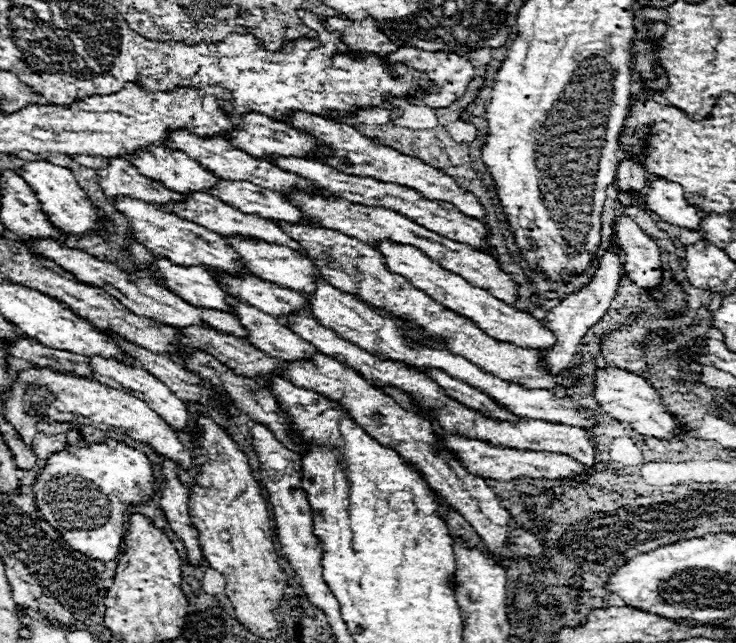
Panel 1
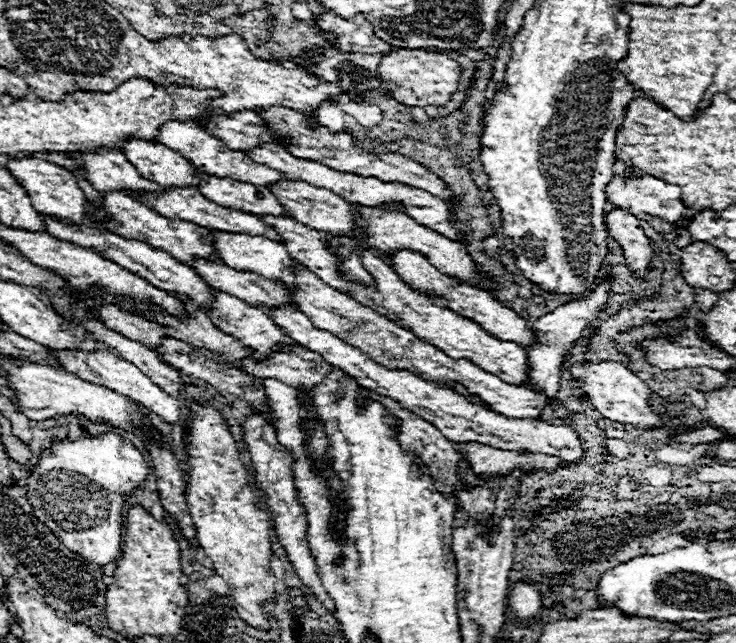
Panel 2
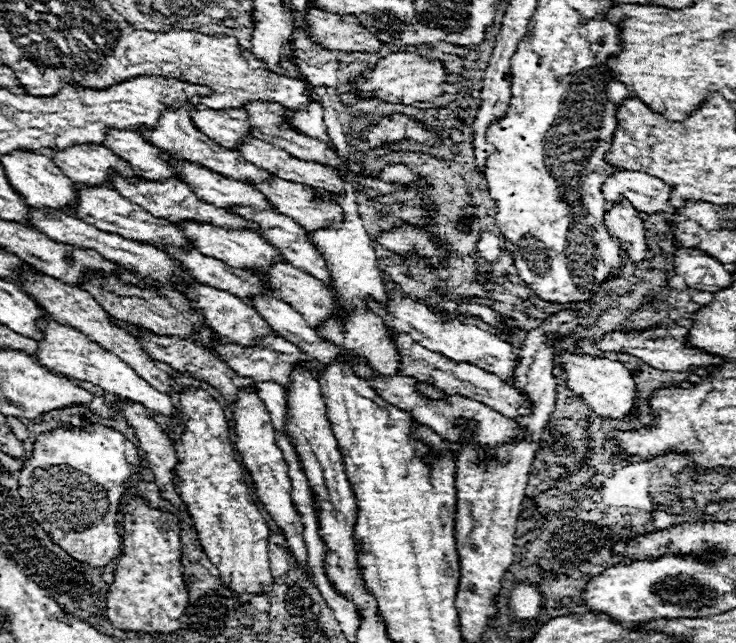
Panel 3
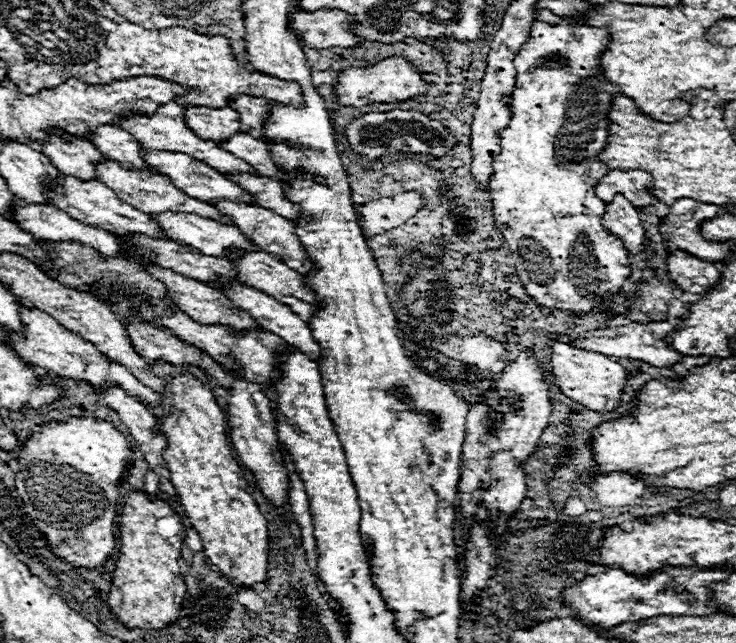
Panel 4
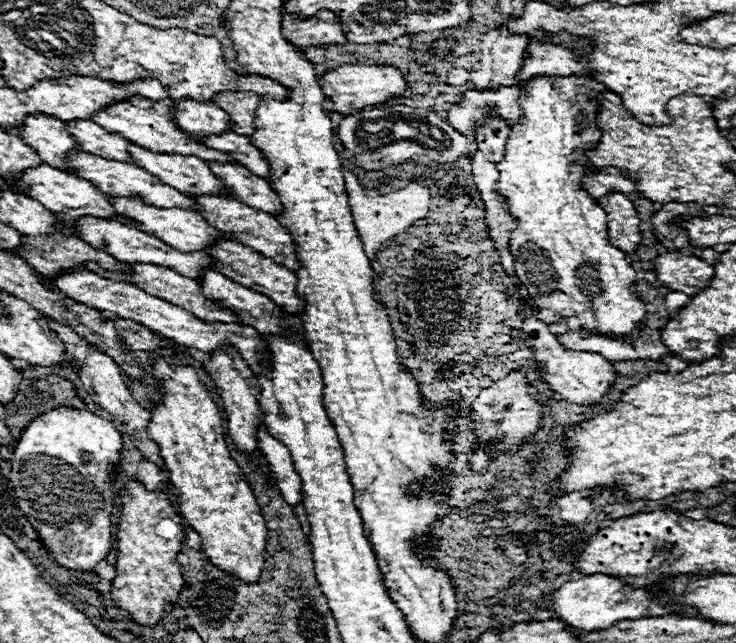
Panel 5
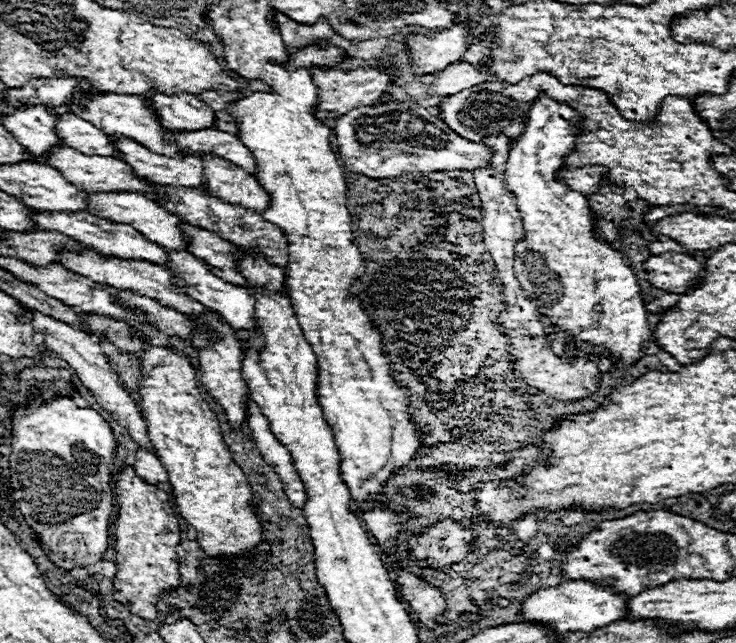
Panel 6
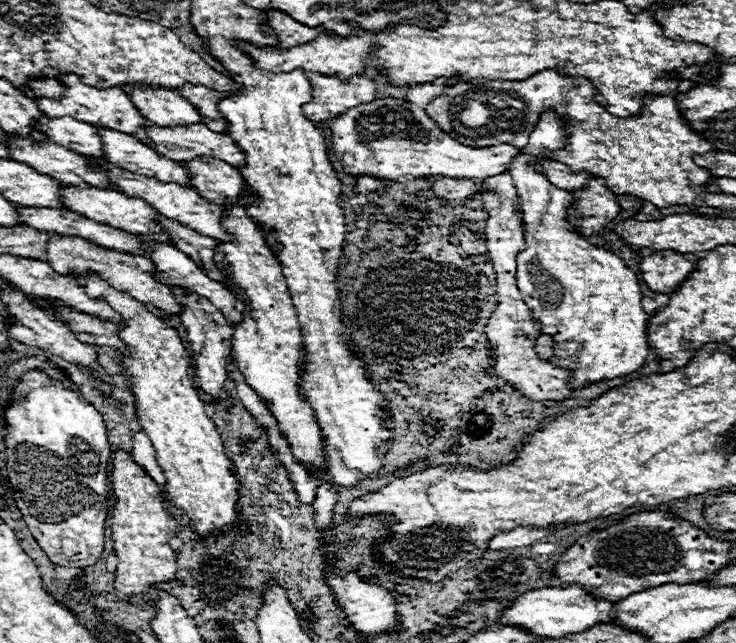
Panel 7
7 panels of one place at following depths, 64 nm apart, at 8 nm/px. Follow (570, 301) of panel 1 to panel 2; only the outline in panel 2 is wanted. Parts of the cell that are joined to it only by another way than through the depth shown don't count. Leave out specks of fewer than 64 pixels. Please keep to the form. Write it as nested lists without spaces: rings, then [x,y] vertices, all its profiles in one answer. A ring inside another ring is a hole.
[[[602,280],[596,286],[594,292],[558,306],[556,310],[548,312],[546,316],[538,318],[532,324],[532,328],[536,330],[538,338],[540,338],[540,344],[534,344],[534,346],[526,348],[528,350],[528,360],[530,360],[530,382],[532,382],[530,388],[546,392],[548,398],[556,396],[556,392],[560,388],[560,378],[562,378],[562,372],[564,372],[564,362],[570,356],[570,350],[572,350],[574,342],[578,338],[582,338],[582,330],[590,322],[594,322],[598,318],[598,314],[604,310],[604,306],[608,302],[608,294],[610,294],[610,282]]]

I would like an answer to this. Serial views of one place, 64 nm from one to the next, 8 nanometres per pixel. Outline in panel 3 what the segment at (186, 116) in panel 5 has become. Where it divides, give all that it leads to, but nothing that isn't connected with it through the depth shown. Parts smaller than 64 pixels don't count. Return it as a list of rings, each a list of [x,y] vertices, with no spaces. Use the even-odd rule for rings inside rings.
[[[194,108],[192,122],[200,132],[212,136],[220,146],[234,148],[244,136],[252,136],[252,128],[248,122],[248,114],[238,108],[232,110],[208,110],[208,108]]]

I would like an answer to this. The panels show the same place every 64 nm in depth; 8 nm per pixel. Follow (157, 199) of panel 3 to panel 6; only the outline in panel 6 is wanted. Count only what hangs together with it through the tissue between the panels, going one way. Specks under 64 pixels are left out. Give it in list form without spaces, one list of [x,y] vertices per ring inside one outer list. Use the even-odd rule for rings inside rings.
[[[62,146],[62,148],[54,148],[48,158],[36,158],[36,162],[50,164],[58,172],[62,172],[70,182],[74,182],[76,186],[88,188],[90,192],[140,192],[140,194],[148,196],[148,200],[156,200],[152,182],[148,182],[146,178],[140,178],[132,170],[132,166],[128,166],[126,162],[112,158],[112,156],[88,156],[88,154],[76,152],[68,146]]]

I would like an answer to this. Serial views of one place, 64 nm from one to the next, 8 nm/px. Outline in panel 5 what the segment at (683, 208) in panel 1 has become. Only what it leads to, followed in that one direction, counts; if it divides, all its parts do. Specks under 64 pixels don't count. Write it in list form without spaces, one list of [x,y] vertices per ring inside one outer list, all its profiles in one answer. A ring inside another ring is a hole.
[[[612,166],[602,168],[598,174],[586,174],[584,186],[596,200],[608,196],[610,192],[624,192],[628,198],[630,196],[640,198],[636,182],[632,182],[626,172],[620,172],[618,168],[612,168]]]

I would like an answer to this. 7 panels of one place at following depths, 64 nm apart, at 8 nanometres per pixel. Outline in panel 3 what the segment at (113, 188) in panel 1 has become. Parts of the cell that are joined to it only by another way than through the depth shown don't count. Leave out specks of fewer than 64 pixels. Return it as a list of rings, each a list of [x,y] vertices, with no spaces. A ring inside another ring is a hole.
[[[80,144],[78,148],[54,150],[54,162],[68,178],[82,184],[108,184],[108,172],[112,172],[112,168],[130,180],[136,176],[120,156],[98,144]]]

